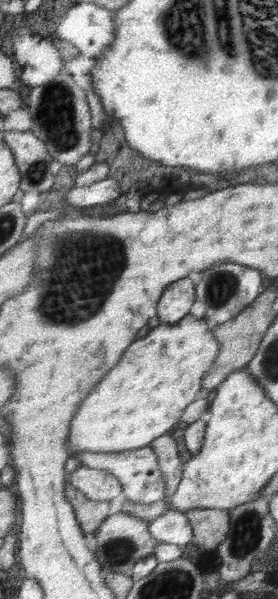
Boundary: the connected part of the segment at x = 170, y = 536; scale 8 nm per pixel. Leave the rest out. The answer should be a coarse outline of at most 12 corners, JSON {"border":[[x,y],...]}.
{"border":[[174,508],[147,530],[158,541],[182,548],[192,542],[190,519]]}

